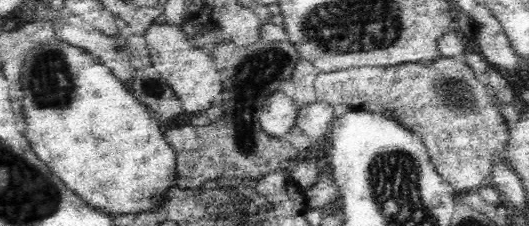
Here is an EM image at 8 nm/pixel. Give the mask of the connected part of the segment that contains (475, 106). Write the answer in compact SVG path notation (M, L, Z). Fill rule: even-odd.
M443 57L439 61L435 61L435 64L428 65L427 67L421 67L417 64L401 64L401 65L388 65L388 66L377 66L377 67L358 67L351 69L340 69L334 72L319 72L315 77L315 91L317 102L327 102L332 106L339 103L345 103L352 107L352 109L370 111L370 112L388 112L391 116L401 120L403 124L413 128L415 131L419 132L425 141L427 142L427 148L429 148L429 153L431 154L431 160L437 166L439 173L451 183L451 186L458 191L473 191L478 190L483 187L492 186L489 178L490 170L490 155L493 152L499 152L499 154L505 154L506 143L508 142L508 137L510 134L510 128L504 123L504 118L498 113L498 109L493 105L493 102L489 99L489 94L486 92L486 85L481 83L481 81L475 78L475 73L473 70L465 64L465 61L458 57Z

